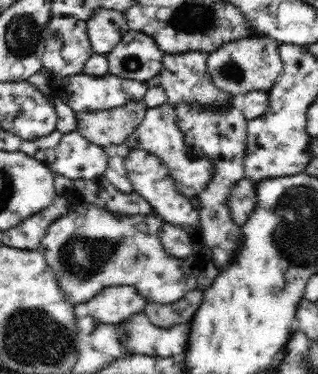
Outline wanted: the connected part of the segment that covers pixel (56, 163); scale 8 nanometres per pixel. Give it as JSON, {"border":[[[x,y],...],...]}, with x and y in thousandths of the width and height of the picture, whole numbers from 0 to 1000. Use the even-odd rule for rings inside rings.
{"border":[[[245,353],[204,356],[173,398],[138,404],[142,430],[167,468],[277,481],[324,471],[336,452],[336,409],[261,369]]]}

